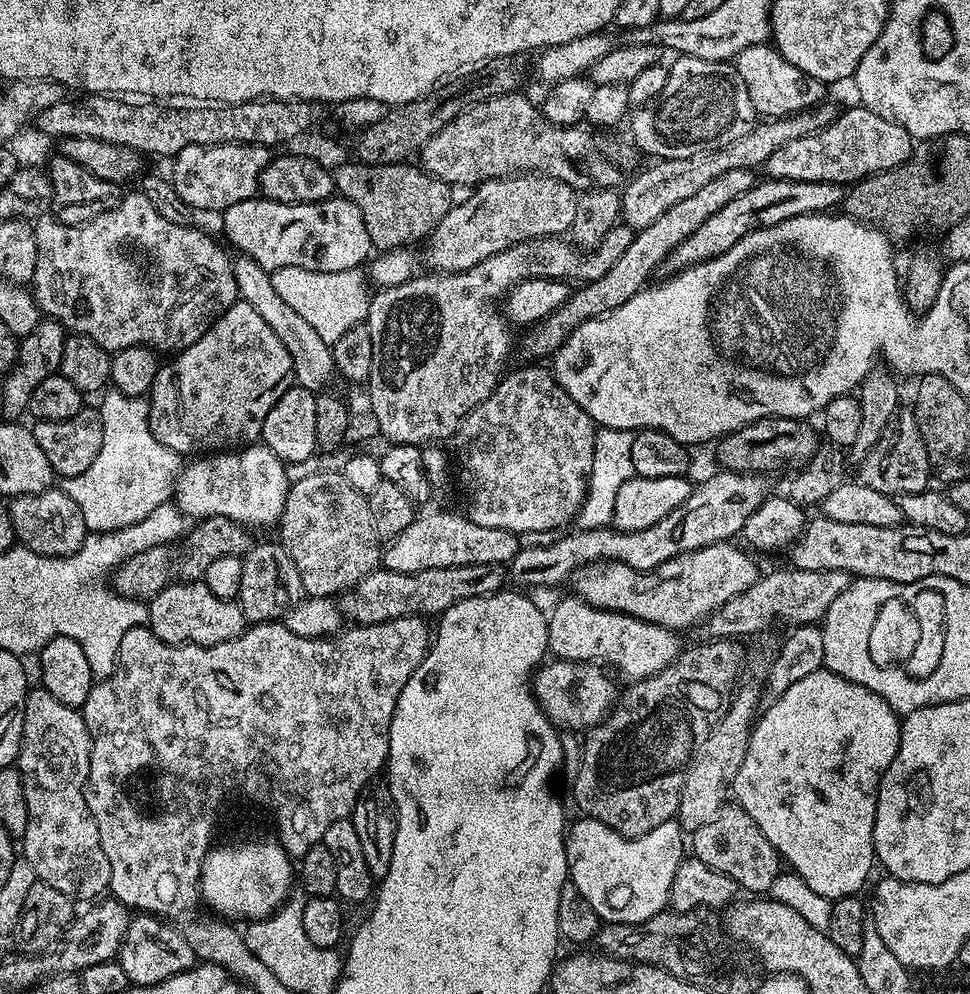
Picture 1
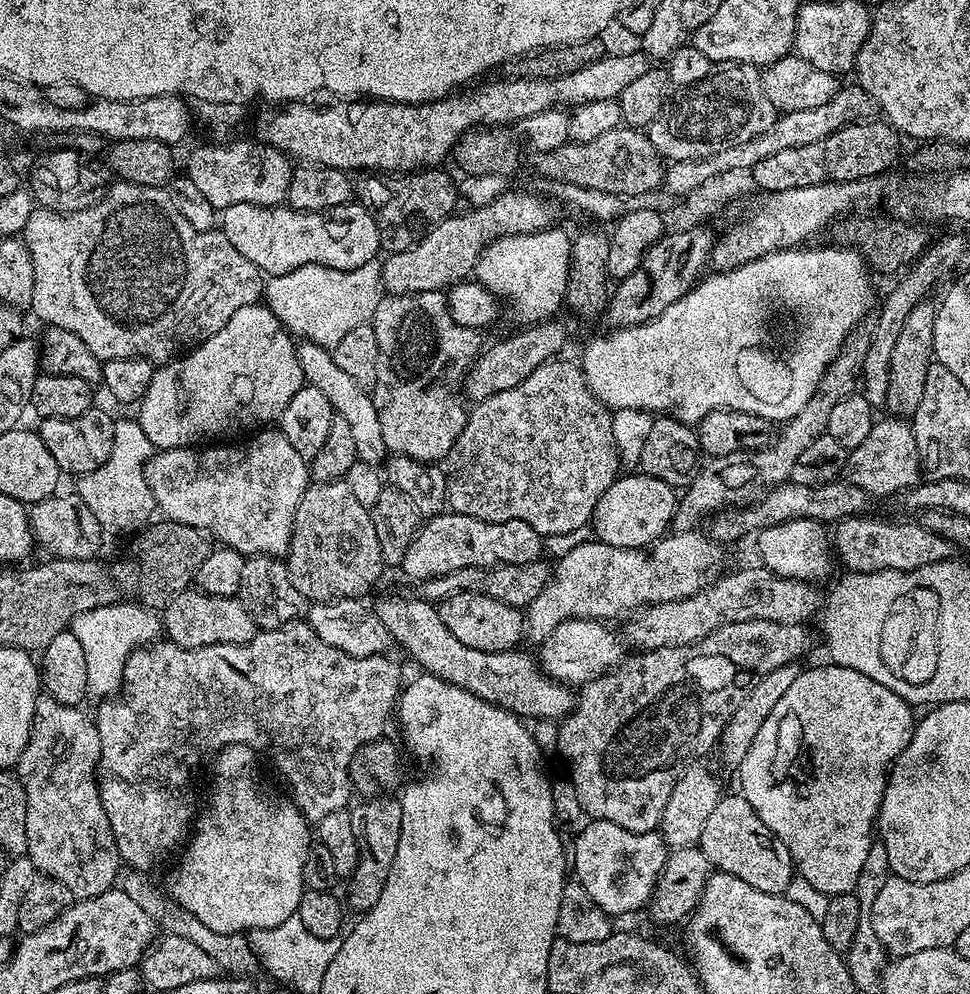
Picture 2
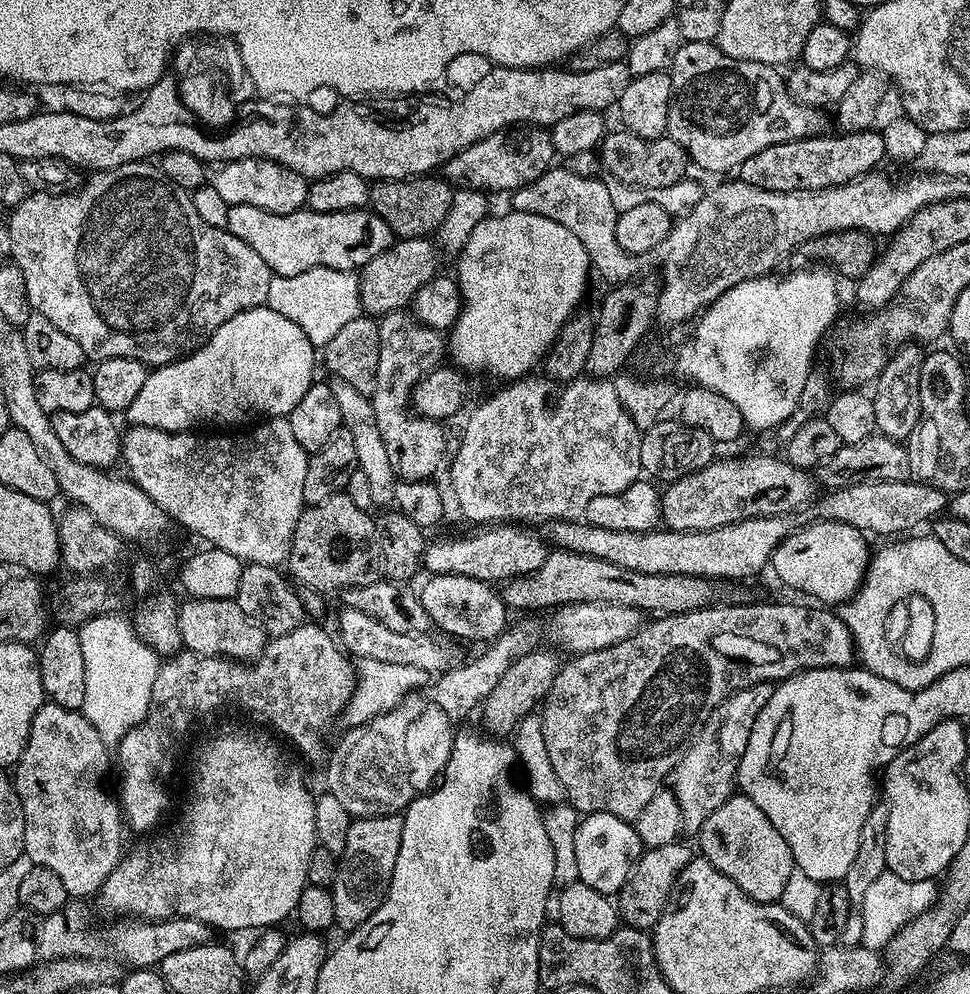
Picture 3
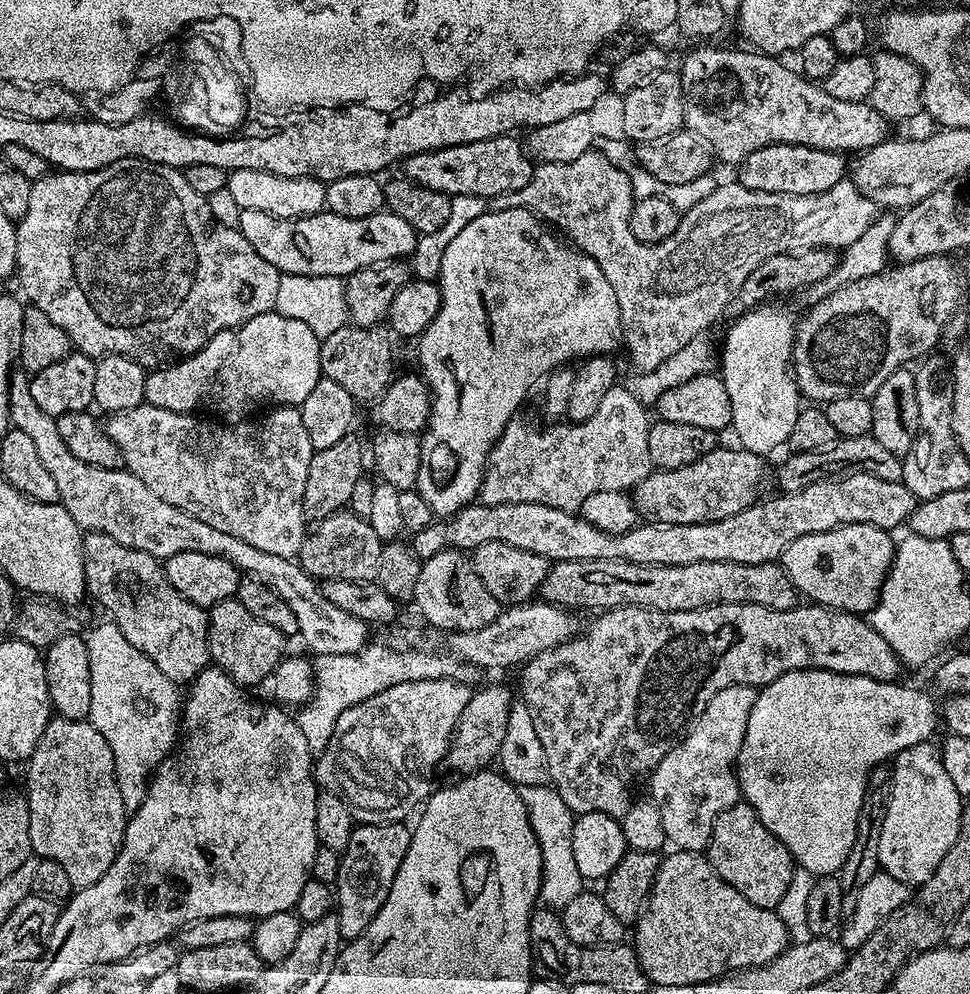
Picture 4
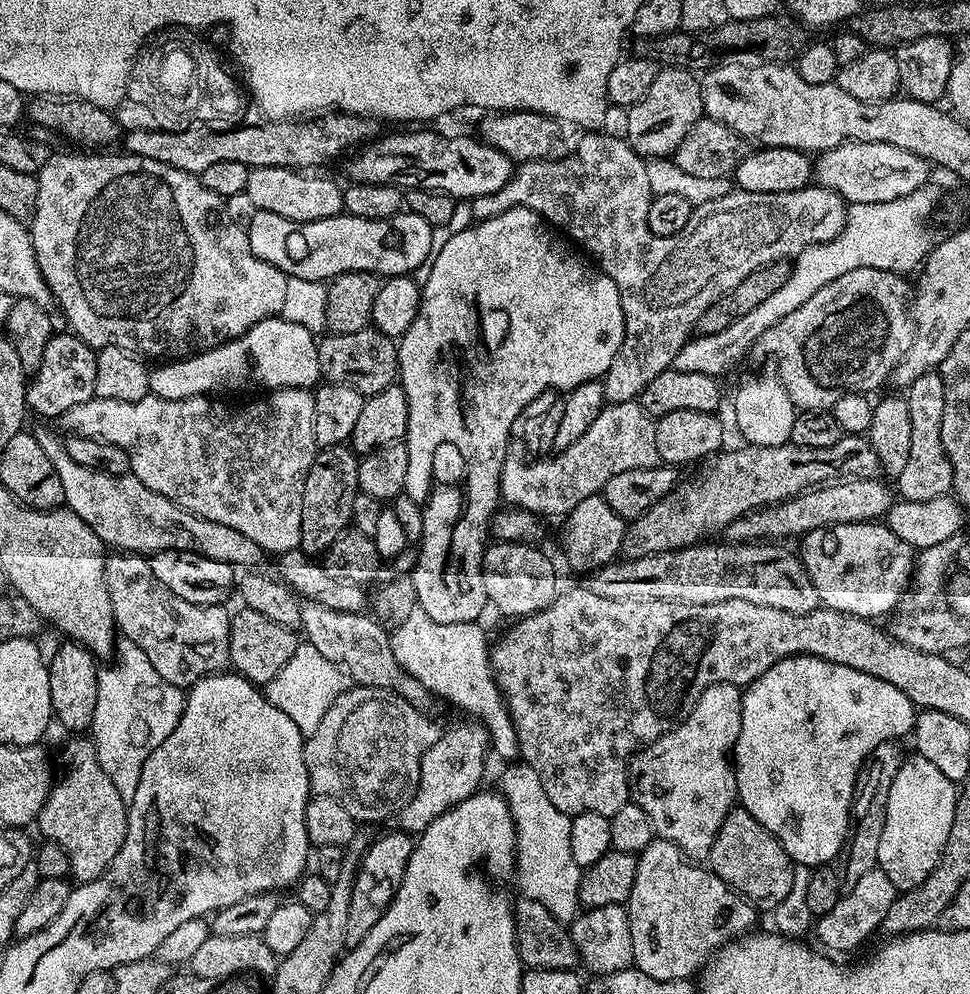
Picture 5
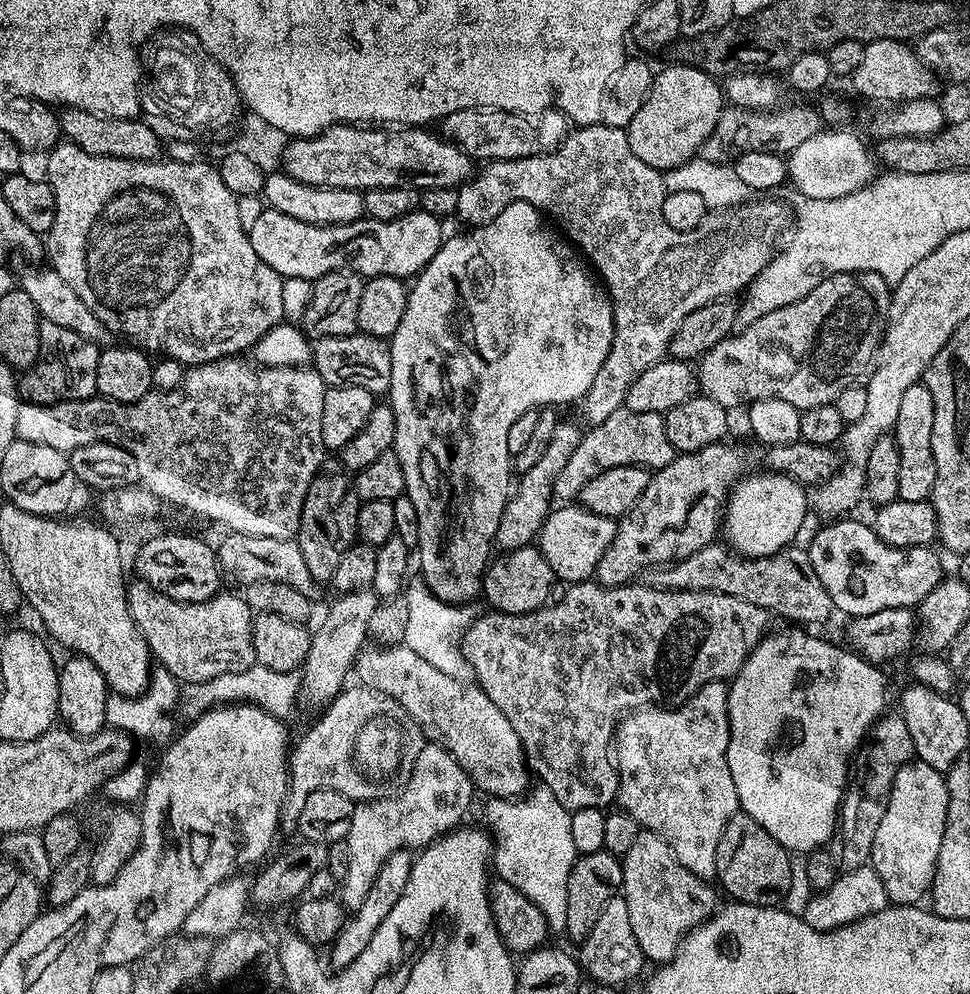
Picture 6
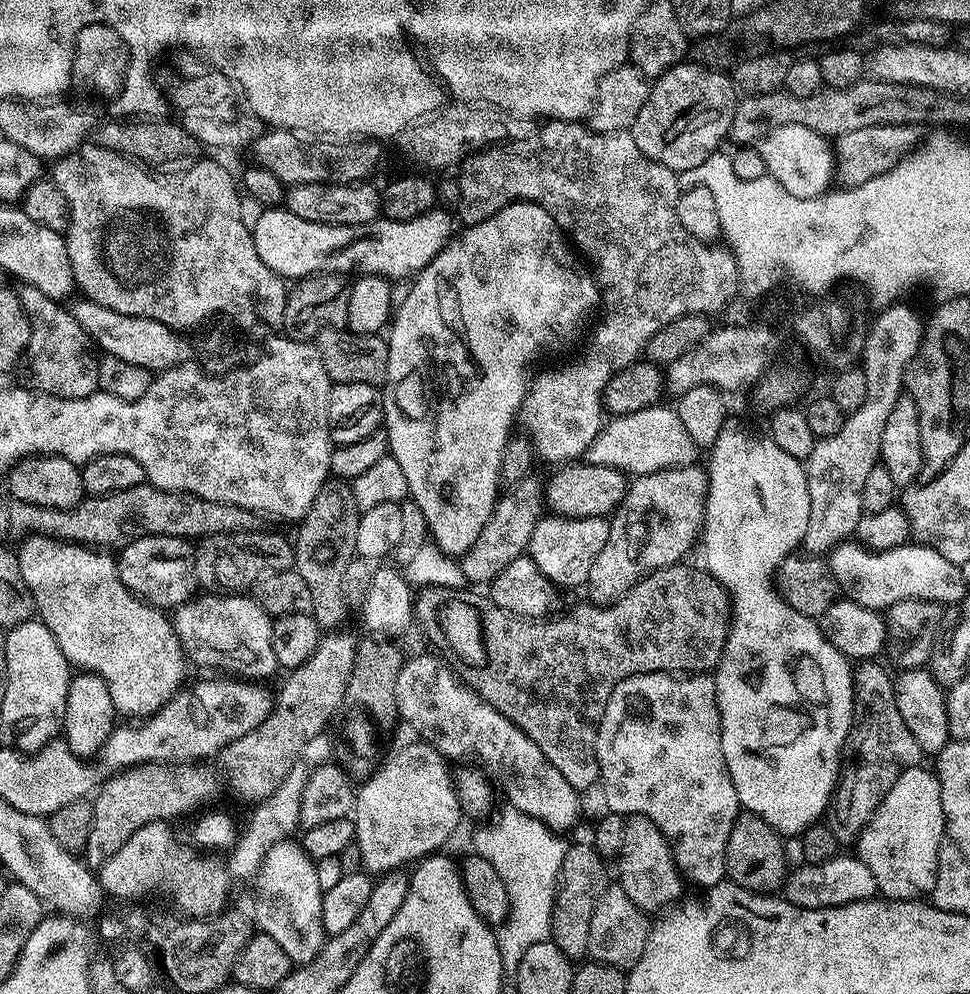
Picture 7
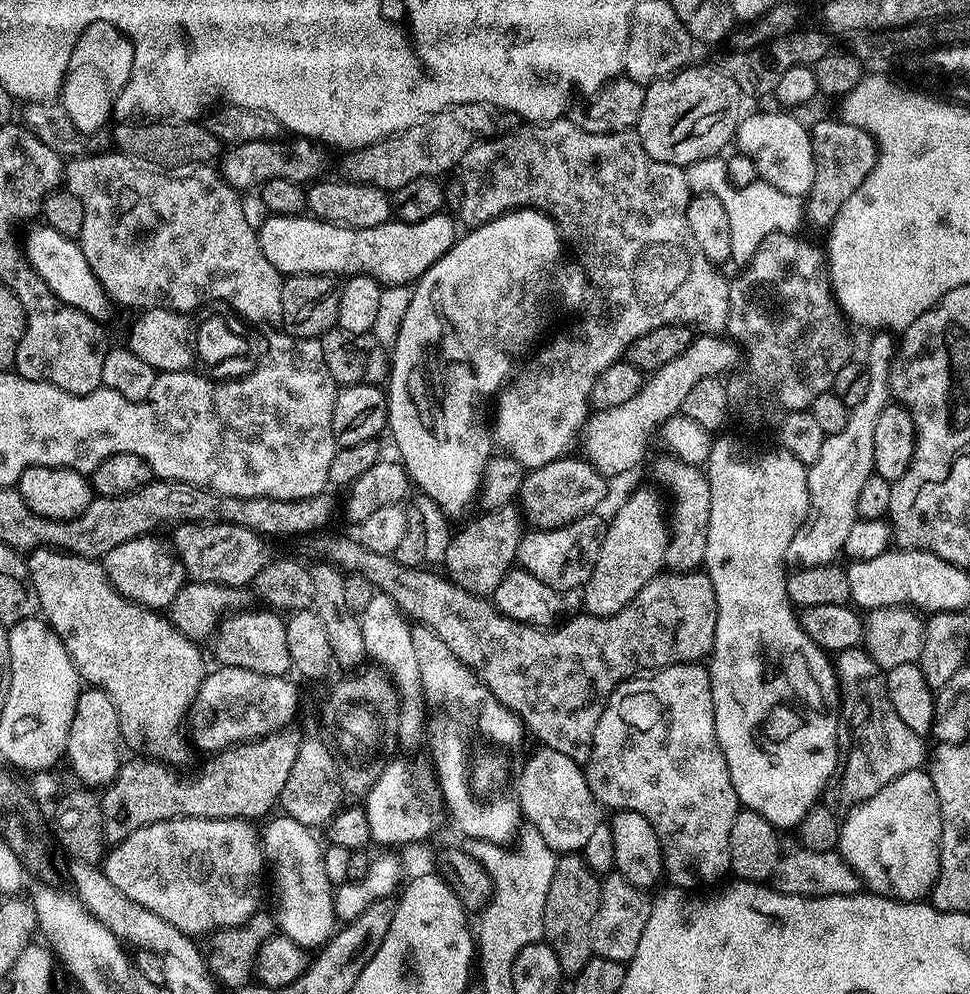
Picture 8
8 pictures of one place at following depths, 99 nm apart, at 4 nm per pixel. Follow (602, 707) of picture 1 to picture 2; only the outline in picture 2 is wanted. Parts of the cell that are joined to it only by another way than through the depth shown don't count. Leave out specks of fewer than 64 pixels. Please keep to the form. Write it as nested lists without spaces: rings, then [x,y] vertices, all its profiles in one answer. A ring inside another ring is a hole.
[[[416,594],[380,596],[374,603],[374,610],[378,614],[378,622],[390,630],[393,641],[401,644],[424,667],[421,669],[427,675],[464,688],[470,694],[529,721],[559,722],[572,711],[573,689],[546,676],[533,653],[531,656],[521,650],[483,652],[474,646],[466,646],[466,642],[458,642],[458,638],[450,634],[446,622],[442,622],[439,607]]]

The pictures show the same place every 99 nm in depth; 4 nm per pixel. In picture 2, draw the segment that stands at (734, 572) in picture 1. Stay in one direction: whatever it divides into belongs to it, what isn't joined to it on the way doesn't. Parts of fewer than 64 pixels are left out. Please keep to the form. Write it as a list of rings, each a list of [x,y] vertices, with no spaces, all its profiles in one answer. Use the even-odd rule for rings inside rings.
[[[680,530],[675,534],[665,535],[647,551],[638,548],[615,548],[595,538],[584,540],[581,544],[574,545],[557,564],[554,564],[552,579],[548,581],[542,594],[538,594],[538,598],[534,598],[534,602],[530,602],[530,606],[524,612],[526,640],[533,646],[539,646],[546,638],[550,638],[554,626],[567,620],[612,622],[615,616],[623,617],[650,604],[690,598],[698,594],[700,588],[708,587],[710,582],[715,581],[725,571],[724,552],[720,548],[723,547],[717,541],[700,530]]]

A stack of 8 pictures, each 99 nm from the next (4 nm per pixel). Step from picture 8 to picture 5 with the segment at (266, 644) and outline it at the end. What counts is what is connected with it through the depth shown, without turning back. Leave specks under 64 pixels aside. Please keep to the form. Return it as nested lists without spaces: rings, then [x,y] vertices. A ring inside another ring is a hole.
[[[117,551],[109,555],[104,562],[104,577],[119,635],[134,642],[166,682],[187,690],[204,676],[229,667],[232,616],[224,604],[195,604],[170,594],[154,578],[144,554]]]

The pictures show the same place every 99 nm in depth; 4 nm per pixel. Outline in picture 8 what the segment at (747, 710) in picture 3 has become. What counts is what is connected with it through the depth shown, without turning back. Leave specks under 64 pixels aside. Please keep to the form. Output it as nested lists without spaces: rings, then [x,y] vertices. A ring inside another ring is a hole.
[[[703,663],[695,664],[672,664],[668,668],[653,671],[651,674],[640,674],[631,680],[623,680],[612,691],[606,706],[602,710],[602,718],[598,718],[598,726],[594,730],[592,739],[592,753],[586,765],[588,788],[592,792],[597,805],[608,807],[608,810],[621,812],[633,812],[642,814],[650,826],[654,826],[654,834],[658,834],[658,842],[664,859],[664,876],[669,885],[685,890],[696,890],[699,884],[712,886],[723,881],[729,875],[732,863],[730,862],[730,826],[734,826],[734,818],[741,812],[742,805],[738,794],[734,790],[734,782],[730,782],[730,770],[726,766],[726,758],[720,749],[720,743],[716,737],[714,726],[714,698],[712,697],[712,679],[708,677],[707,667]]]

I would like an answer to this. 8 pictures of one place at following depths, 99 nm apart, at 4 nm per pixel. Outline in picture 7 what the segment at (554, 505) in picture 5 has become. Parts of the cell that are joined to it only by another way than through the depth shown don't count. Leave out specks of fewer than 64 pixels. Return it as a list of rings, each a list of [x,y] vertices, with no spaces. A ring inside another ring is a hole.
[[[657,406],[638,410],[638,414],[612,416],[601,427],[599,434],[590,442],[586,453],[589,464],[619,468],[633,477],[645,476],[663,468],[681,468],[684,464],[697,463],[698,449],[686,434],[682,420],[678,418],[675,407]]]

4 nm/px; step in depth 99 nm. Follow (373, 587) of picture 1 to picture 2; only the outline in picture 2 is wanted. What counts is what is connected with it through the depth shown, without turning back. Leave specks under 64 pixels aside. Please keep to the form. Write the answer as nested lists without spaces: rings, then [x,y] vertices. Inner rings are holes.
[[[541,558],[525,564],[499,564],[498,566],[462,566],[462,570],[454,570],[450,574],[435,576],[429,580],[421,580],[418,584],[418,595],[422,600],[439,605],[440,601],[463,592],[482,594],[486,598],[494,598],[494,602],[506,602],[506,606],[526,610],[538,594],[552,579],[552,568],[547,559]]]

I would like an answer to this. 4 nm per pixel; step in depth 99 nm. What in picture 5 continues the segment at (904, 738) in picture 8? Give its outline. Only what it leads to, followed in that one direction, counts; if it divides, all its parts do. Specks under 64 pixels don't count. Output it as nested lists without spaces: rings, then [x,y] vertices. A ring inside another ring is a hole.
[[[895,740],[882,742],[882,746],[874,746],[874,750],[860,767],[856,793],[852,795],[851,835],[834,864],[839,874],[841,891],[853,889],[864,874],[877,867],[878,841],[882,838],[882,826],[886,826],[886,802],[890,798],[890,782],[894,782],[894,774],[898,774],[906,759],[906,752],[900,746]]]

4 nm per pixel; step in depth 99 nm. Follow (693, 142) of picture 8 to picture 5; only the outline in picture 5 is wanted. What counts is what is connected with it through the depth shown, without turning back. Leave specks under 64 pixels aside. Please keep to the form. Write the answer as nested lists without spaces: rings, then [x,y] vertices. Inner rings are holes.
[[[661,67],[660,72],[646,90],[646,98],[627,109],[628,145],[642,158],[668,158],[675,153],[682,138],[704,116],[704,103],[700,93],[700,80],[692,77],[686,68]]]

